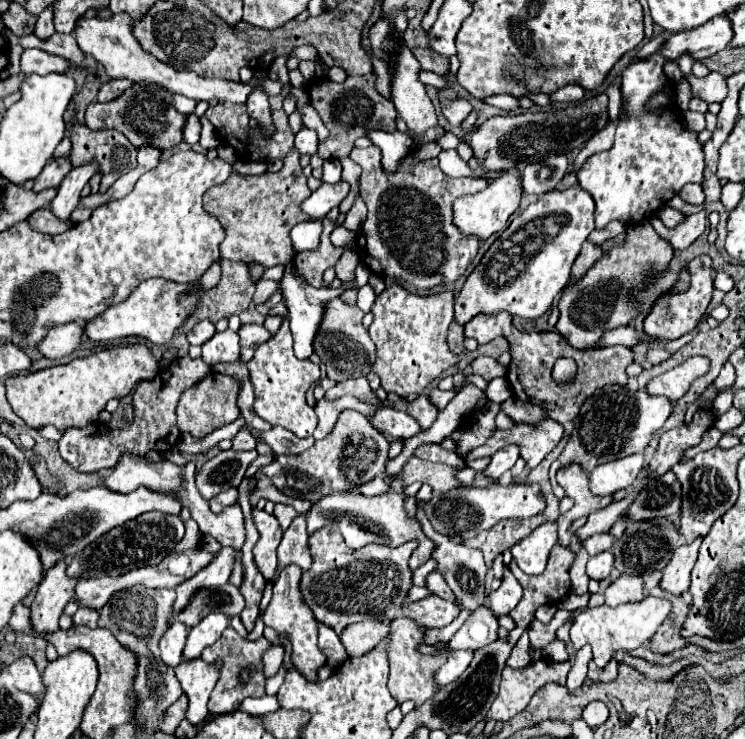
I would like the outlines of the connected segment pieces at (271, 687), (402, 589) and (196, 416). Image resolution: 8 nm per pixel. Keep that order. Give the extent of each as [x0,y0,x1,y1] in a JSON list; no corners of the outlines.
[[266,666,286,696],[300,528,416,634],[178,372,240,438]]

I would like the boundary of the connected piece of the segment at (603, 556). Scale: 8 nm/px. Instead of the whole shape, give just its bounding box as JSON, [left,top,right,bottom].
[586,552,614,580]

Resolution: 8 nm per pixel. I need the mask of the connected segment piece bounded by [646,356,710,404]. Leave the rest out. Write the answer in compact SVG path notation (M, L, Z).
M696 356L696 358L688 358L686 362L682 362L680 366L652 378L646 386L648 394L654 396L664 396L668 400L672 400L672 404L686 394L686 390L690 388L690 384L704 376L708 372L708 360L704 356Z

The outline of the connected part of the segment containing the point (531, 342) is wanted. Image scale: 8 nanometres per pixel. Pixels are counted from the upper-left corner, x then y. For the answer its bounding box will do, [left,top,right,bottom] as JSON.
[464,314,634,424]

